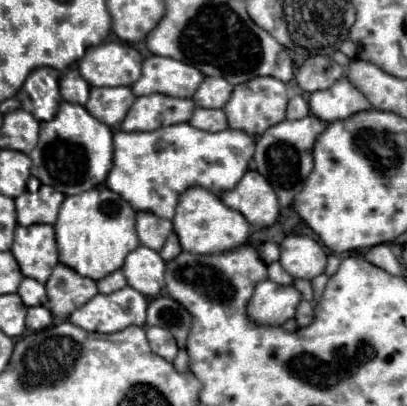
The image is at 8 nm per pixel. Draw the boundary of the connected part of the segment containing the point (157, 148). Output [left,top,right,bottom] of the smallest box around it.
[107,122,255,220]

